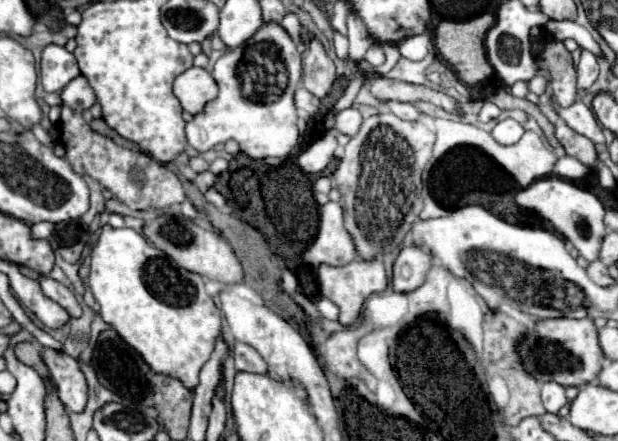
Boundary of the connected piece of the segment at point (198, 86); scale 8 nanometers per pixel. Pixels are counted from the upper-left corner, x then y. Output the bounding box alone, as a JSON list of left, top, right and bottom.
[174,66,218,114]

